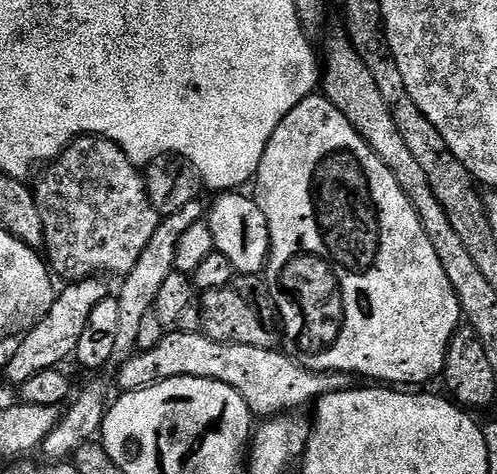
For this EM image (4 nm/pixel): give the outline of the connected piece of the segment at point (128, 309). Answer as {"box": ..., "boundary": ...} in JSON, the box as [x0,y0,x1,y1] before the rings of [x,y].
{"box":[114,198,204,361],"boundary":[[[201,198],[184,205],[176,213],[165,216],[159,222],[156,233],[152,233],[152,239],[142,253],[136,265],[121,280],[122,288],[116,292],[116,298],[120,305],[120,321],[116,325],[116,349],[114,359],[121,361],[129,359],[136,351],[136,336],[140,330],[141,319],[151,314],[154,310],[156,292],[159,291],[161,283],[168,277],[168,273],[174,271],[174,254],[176,253],[176,241],[184,235],[189,226],[198,223],[204,215],[204,203]]]}

